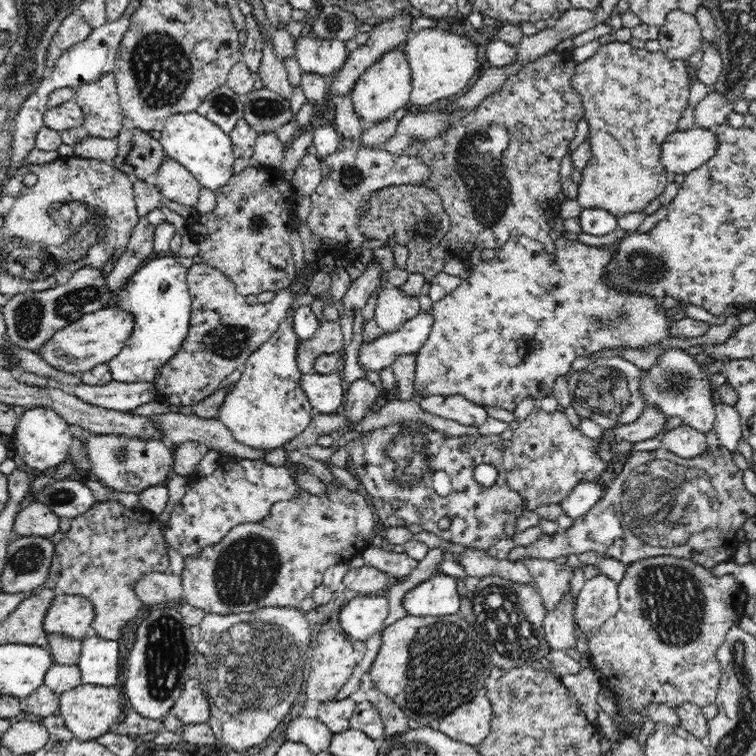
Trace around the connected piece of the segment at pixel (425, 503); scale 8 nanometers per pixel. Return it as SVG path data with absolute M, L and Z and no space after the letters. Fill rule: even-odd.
M406 422L370 431L346 447L349 449L348 460L352 462L352 471L356 472L356 478L364 486L364 490L372 496L372 508L376 509L384 527L420 525L424 531L431 532L440 539L460 544L462 547L473 546L488 551L502 540L512 539L517 534L518 521L525 511L525 500L519 492L510 489L505 481L503 451L506 449L502 441L500 435L482 436L478 433L466 437L444 436L441 432L430 430L421 424ZM480 464L490 464L497 470L498 476L494 484L482 485L476 479L474 470ZM436 469L445 470L451 478L451 489L446 496L440 496L432 489L431 473ZM392 498L400 500L398 510L392 510L390 507ZM442 518L448 518L450 521L450 526L444 530L438 526Z

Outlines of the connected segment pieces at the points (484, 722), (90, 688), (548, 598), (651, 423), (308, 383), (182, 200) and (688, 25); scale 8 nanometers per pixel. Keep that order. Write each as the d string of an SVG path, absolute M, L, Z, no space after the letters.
M482 693L470 704L462 704L436 724L436 728L454 740L478 747L490 734L494 709L492 701Z
M82 683L76 688L59 695L59 713L66 721L66 727L76 738L92 740L110 732L124 718L127 702L123 691L116 687L102 687L90 683Z
M544 560L527 561L524 565L534 578L533 585L541 594L545 612L552 612L560 604L564 592L568 592L567 583L573 576L571 568Z
M652 405L644 409L636 422L605 430L605 434L607 437L611 437L613 442L620 438L636 445L644 440L659 437L659 434L664 432L664 426L668 424L668 419L668 415L658 405Z
M312 372L302 375L299 378L299 387L317 413L334 413L342 406L345 397L338 372L325 375Z
M164 160L154 184L160 196L174 200L184 206L196 207L201 185L192 174L175 160Z
M672 10L666 16L666 24L660 28L658 40L666 57L672 60L688 60L694 52L703 50L703 35L695 13Z

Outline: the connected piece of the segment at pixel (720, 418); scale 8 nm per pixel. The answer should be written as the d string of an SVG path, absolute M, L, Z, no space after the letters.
M715 405L714 432L719 439L719 446L727 448L730 454L738 452L738 443L743 439L742 421L739 412L732 405Z

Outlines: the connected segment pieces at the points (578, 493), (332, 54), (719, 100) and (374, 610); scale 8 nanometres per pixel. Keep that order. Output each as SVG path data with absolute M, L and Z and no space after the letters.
M598 480L582 482L559 505L562 507L563 514L576 521L579 517L586 515L602 495Z
M302 36L296 40L294 53L303 74L318 74L326 82L332 81L342 71L349 58L344 42L316 37Z
M709 92L695 108L695 126L714 130L719 125L726 124L728 116L734 112L734 102L726 94Z
M385 593L364 595L347 601L340 610L340 629L354 640L368 640L382 628L388 618Z

